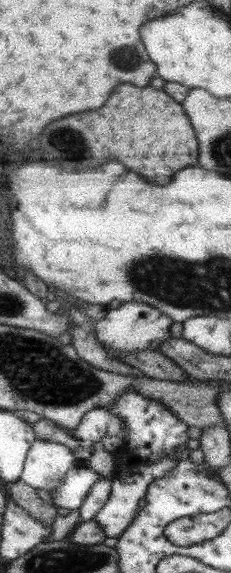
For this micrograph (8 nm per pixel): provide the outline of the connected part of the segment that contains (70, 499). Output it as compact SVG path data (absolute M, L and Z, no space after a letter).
M77 459L77 461L74 462L74 465L67 471L64 481L57 488L54 488L54 490L52 490L51 492L51 495L53 497L52 506L55 508L68 509L70 511L81 507L83 505L83 502L85 502L85 497L87 496L89 489L93 486L93 483L100 481L101 479L109 479L109 478L105 478L99 473L97 473L95 470L91 469L88 461Z

